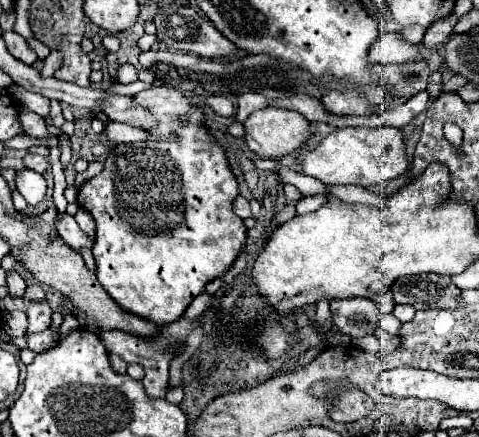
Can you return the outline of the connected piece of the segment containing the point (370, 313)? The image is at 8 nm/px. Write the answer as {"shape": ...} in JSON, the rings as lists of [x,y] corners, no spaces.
{"shape":[[[346,298],[330,302],[334,326],[352,338],[362,338],[374,334],[380,326],[380,312],[370,298]]]}

